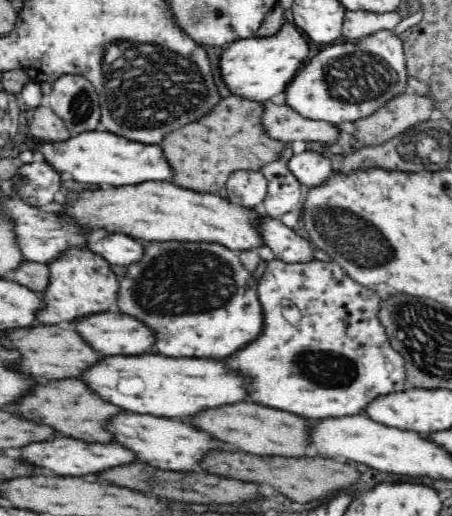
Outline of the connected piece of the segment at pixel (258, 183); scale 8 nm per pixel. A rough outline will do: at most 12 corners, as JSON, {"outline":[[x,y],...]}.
{"outline":[[260,171],[234,173],[228,199],[261,207],[268,184]]}

